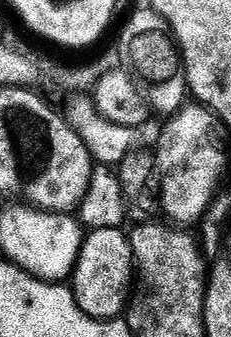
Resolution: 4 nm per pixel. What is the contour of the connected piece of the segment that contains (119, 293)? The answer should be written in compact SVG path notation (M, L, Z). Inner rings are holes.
M120 228L92 229L83 241L71 286L79 308L94 320L118 319L128 307L135 280L135 255L130 235ZM132 282L132 284L131 284Z

